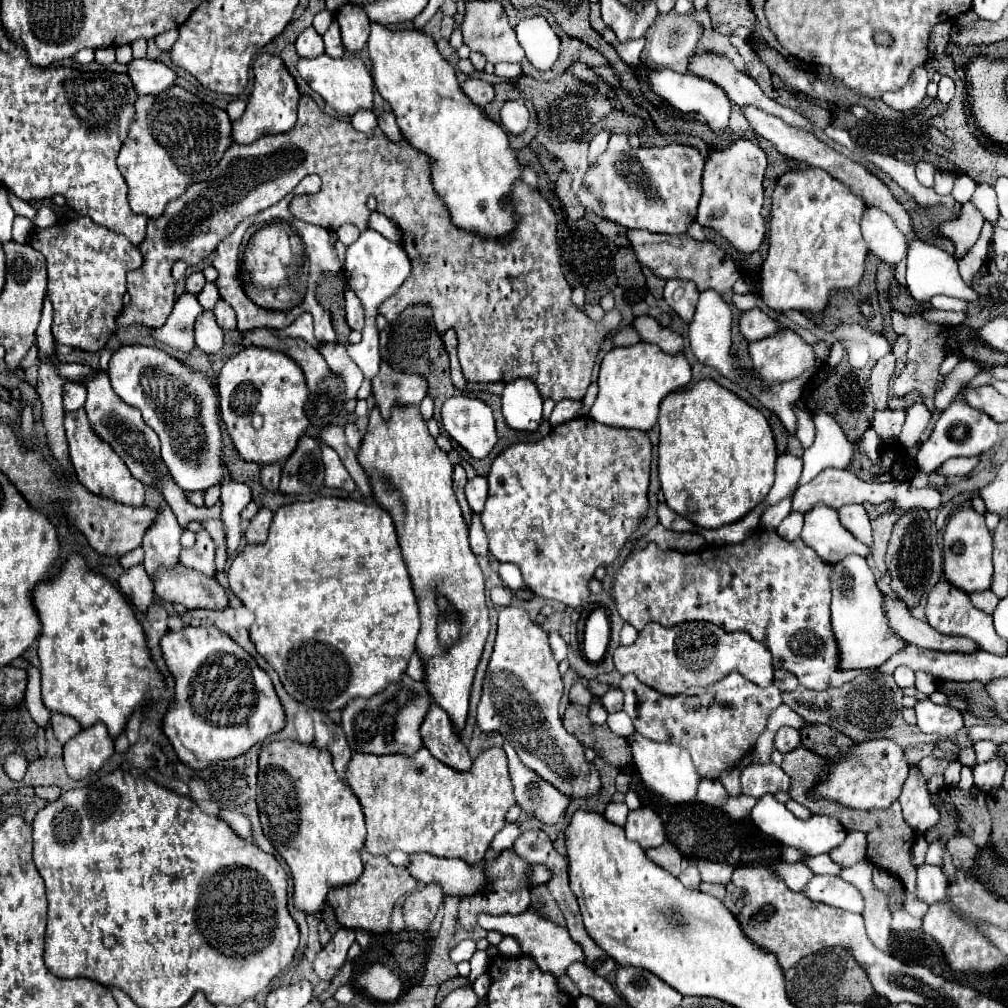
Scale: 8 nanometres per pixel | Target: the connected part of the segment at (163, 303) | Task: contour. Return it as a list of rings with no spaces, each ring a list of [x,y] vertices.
[[[301,95],[299,119],[289,133],[267,135],[251,145],[233,143],[225,151],[221,163],[211,171],[207,181],[193,183],[191,187],[187,187],[183,197],[173,199],[167,205],[163,217],[149,221],[147,237],[139,245],[139,249],[145,255],[145,263],[139,271],[131,271],[127,275],[127,293],[131,295],[131,304],[124,307],[123,315],[119,315],[117,327],[134,323],[143,323],[147,327],[161,327],[163,319],[167,319],[175,303],[175,285],[171,279],[173,263],[179,259],[187,261],[187,265],[201,263],[215,251],[219,241],[231,235],[239,221],[275,205],[285,195],[293,193],[297,183],[311,173],[323,179],[323,189],[317,195],[295,197],[291,203],[291,211],[295,217],[331,231],[335,231],[343,223],[353,223],[363,231],[367,227],[367,217],[371,213],[365,203],[367,197],[373,195],[377,199],[379,211],[383,211],[383,215],[387,215],[401,229],[401,245],[411,261],[413,271],[411,279],[407,279],[407,283],[403,283],[403,287],[399,287],[395,295],[391,295],[379,305],[379,315],[383,315],[387,323],[395,323],[407,305],[425,301],[433,307],[433,318],[439,337],[445,335],[447,329],[455,331],[459,341],[459,361],[467,381],[511,383],[515,379],[527,377],[537,385],[537,391],[543,399],[553,399],[555,403],[563,399],[583,399],[591,383],[591,371],[597,353],[603,341],[617,331],[621,323],[621,313],[613,309],[605,313],[605,321],[601,325],[595,325],[585,313],[581,313],[571,303],[571,287],[565,281],[559,263],[557,217],[553,207],[529,185],[519,183],[515,189],[515,205],[517,213],[521,215],[521,221],[511,235],[503,239],[481,239],[473,233],[455,229],[447,219],[445,205],[433,191],[427,155],[421,155],[407,141],[389,141],[379,129],[375,129],[375,135],[363,135],[361,131],[355,131],[349,119],[337,119],[327,115],[309,95]]]

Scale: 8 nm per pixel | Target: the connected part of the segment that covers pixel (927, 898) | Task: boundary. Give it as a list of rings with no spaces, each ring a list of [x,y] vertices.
[[[923,865],[917,869],[917,889],[915,899],[935,905],[935,903],[949,903],[949,881],[939,867]]]

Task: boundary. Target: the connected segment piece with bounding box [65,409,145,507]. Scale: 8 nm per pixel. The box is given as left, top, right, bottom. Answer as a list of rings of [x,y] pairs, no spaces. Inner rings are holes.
[[[85,409],[65,413],[65,429],[67,429],[67,441],[69,441],[69,459],[73,463],[77,479],[83,487],[87,487],[91,493],[95,493],[99,497],[107,497],[107,499],[113,499],[113,501],[119,501],[125,505],[133,505],[133,507],[143,505],[143,499],[145,499],[143,483],[139,479],[135,479],[129,473],[123,459],[105,441],[101,441],[93,433],[93,429],[87,421]]]

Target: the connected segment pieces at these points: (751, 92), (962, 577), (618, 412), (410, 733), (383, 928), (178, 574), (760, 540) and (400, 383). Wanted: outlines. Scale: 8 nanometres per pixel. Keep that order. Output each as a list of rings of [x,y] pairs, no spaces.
[[[711,51],[697,53],[697,55],[693,55],[691,61],[689,61],[689,73],[713,81],[713,83],[719,85],[719,87],[727,93],[727,97],[729,97],[733,103],[737,103],[737,105],[755,105],[755,107],[759,107],[759,109],[763,109],[763,111],[767,111],[767,113],[771,113],[771,115],[781,117],[785,123],[789,123],[789,125],[793,125],[793,127],[799,127],[799,129],[803,129],[803,131],[811,131],[811,129],[813,129],[813,125],[811,125],[811,121],[809,121],[807,117],[803,117],[803,115],[799,115],[797,111],[793,111],[793,109],[789,109],[789,107],[783,107],[781,103],[769,99],[769,97],[759,89],[759,85],[755,83],[755,79],[751,79],[749,75],[745,75],[743,71],[739,71],[737,65],[735,65],[727,55],[719,55],[719,53],[711,53]]]
[[[959,507],[951,515],[945,535],[943,535],[943,551],[945,551],[945,579],[955,587],[961,587],[965,593],[985,591],[991,587],[993,577],[993,537],[985,525],[985,515],[979,515],[973,507]]]
[[[637,343],[629,347],[613,347],[601,361],[599,395],[591,407],[589,417],[619,429],[639,429],[649,433],[657,423],[659,403],[665,395],[685,387],[691,381],[691,367],[685,355],[667,355],[651,343]]]
[[[403,675],[399,683],[391,683],[383,693],[369,699],[353,699],[347,707],[341,709],[341,727],[345,731],[351,751],[363,751],[373,755],[413,755],[423,747],[419,727],[423,717],[433,703],[423,681],[413,681],[409,675]]]
[[[363,849],[361,859],[363,859],[361,877],[351,885],[331,889],[327,903],[331,905],[335,919],[341,927],[345,927],[345,929],[365,929],[367,933],[387,933],[395,903],[401,897],[413,893],[417,889],[417,881],[409,875],[409,871],[405,867],[397,867],[397,865],[389,863],[387,857],[383,857],[383,855],[375,857],[375,855],[371,855]]]
[[[185,565],[163,567],[155,575],[155,595],[167,603],[181,603],[187,609],[215,609],[229,607],[223,587],[213,577],[205,577]]]
[[[757,529],[743,543],[709,547],[697,553],[681,553],[675,549],[659,549],[655,543],[631,553],[613,577],[611,597],[621,619],[641,631],[647,623],[673,627],[685,621],[709,621],[729,631],[747,631],[755,641],[767,645],[773,655],[773,667],[793,673],[799,683],[813,691],[841,687],[865,671],[839,671],[837,643],[831,635],[829,603],[831,603],[831,575],[833,567],[819,559],[819,555],[803,543],[803,539],[785,541],[777,531]]]
[[[385,361],[373,381],[375,405],[383,419],[391,417],[395,405],[419,405],[427,395],[427,383],[419,375],[407,375],[393,371]]]

